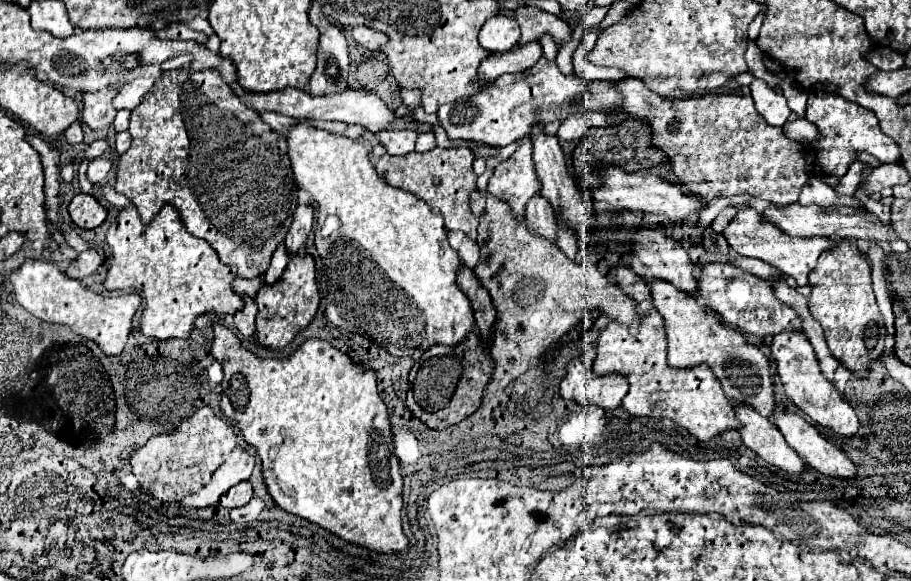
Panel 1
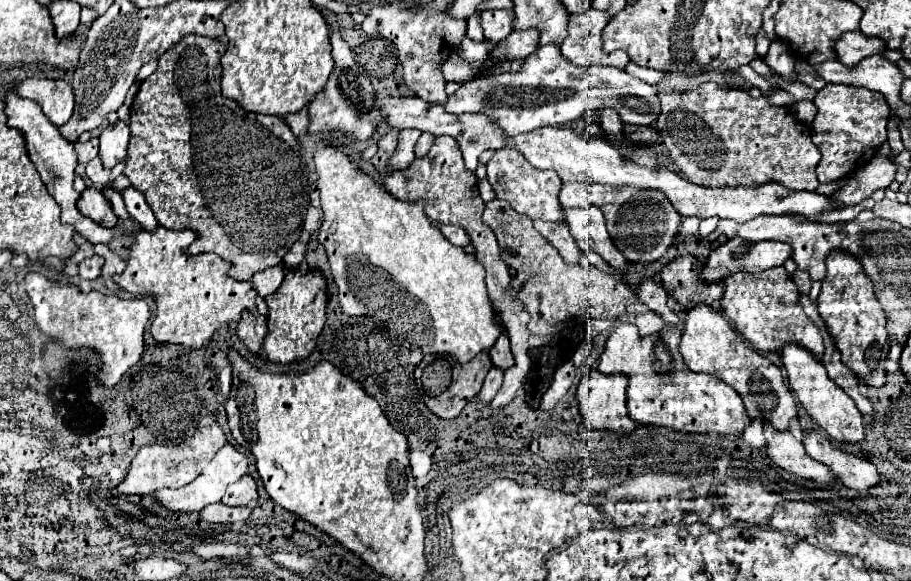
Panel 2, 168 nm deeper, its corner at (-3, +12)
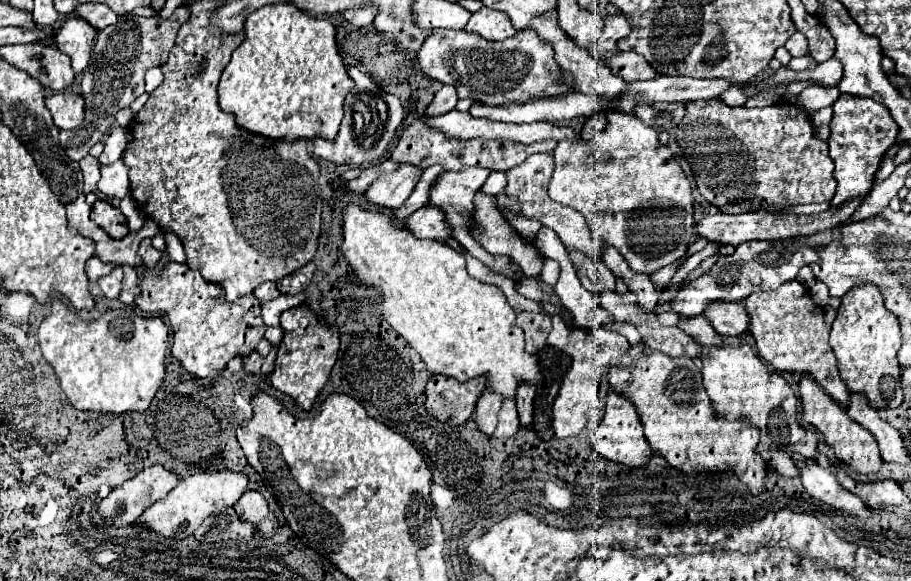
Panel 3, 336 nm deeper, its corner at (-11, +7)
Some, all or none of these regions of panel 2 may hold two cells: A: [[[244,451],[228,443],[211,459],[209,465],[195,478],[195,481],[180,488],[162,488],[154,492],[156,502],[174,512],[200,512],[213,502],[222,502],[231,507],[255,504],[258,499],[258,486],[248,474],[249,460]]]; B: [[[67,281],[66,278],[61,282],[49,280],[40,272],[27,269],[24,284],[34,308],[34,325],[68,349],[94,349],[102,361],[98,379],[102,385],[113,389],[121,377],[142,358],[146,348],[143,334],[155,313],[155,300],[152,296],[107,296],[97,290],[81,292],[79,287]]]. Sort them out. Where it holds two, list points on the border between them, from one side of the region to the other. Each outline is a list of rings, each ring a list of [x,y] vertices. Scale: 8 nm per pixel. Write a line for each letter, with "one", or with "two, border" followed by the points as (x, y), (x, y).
A: two, border (247, 474), (245, 473), (239, 477), (224, 491), (221, 501)
B: one

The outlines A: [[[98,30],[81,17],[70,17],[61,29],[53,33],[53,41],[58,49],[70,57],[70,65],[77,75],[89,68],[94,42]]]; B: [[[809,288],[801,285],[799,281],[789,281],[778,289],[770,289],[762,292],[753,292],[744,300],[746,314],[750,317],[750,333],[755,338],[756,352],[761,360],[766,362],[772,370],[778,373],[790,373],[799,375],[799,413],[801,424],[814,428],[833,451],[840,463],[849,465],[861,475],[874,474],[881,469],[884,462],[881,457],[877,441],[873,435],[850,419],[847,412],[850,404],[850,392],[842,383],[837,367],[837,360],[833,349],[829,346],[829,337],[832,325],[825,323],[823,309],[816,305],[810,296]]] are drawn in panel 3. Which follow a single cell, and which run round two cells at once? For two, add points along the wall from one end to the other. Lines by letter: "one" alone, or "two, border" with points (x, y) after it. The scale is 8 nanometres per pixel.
A: one
B: two, border (799, 377), (808, 375), (846, 411)

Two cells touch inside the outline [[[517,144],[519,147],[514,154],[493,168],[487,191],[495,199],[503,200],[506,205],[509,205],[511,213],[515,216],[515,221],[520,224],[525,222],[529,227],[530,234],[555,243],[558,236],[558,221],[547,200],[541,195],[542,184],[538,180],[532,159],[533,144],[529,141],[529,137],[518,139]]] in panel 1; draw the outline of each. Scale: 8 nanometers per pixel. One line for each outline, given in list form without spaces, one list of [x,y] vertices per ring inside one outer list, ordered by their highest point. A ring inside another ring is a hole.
[[[529,137],[518,139],[519,147],[508,159],[500,162],[496,168],[493,168],[492,176],[488,182],[487,191],[495,197],[495,199],[503,200],[506,205],[511,208],[511,213],[515,216],[515,221],[520,224],[525,221],[527,202],[532,197],[541,195],[542,184],[538,180],[534,161],[532,159],[533,144],[529,141]]]
[[[542,195],[532,197],[527,202],[524,222],[534,237],[540,237],[553,243],[557,242],[557,217],[553,215],[550,205]]]

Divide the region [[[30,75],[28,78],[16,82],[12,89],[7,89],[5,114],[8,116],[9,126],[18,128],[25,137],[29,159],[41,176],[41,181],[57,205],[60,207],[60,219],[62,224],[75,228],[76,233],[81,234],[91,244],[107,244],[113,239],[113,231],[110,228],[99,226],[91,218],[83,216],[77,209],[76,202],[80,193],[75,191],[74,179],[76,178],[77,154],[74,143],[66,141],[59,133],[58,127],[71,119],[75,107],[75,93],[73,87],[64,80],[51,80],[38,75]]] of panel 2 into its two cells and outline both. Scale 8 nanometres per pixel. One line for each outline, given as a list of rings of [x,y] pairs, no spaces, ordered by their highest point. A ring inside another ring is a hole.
[[[38,75],[16,82],[12,90],[22,99],[28,99],[41,106],[45,116],[55,127],[71,119],[75,107],[73,87],[64,80],[51,80]]]
[[[7,89],[4,102],[9,126],[21,130],[25,137],[29,159],[31,159],[38,174],[40,174],[41,181],[45,183],[49,194],[57,201],[57,205],[60,207],[62,224],[73,226],[76,233],[81,234],[83,238],[86,238],[93,245],[98,243],[109,245],[114,235],[112,229],[99,226],[91,218],[83,216],[77,209],[76,202],[80,197],[80,193],[76,192],[74,188],[74,179],[76,178],[75,167],[77,167],[77,154],[74,150],[74,143],[66,141],[62,137],[58,127],[55,127],[45,116],[39,104],[20,98],[12,89]]]

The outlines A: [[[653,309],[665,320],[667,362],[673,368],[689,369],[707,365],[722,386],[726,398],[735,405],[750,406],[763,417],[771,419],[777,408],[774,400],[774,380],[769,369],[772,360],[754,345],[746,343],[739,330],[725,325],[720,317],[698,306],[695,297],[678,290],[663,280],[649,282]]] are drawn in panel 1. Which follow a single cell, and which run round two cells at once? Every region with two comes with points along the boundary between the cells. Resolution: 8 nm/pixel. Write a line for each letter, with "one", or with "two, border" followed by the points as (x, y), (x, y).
A: one

